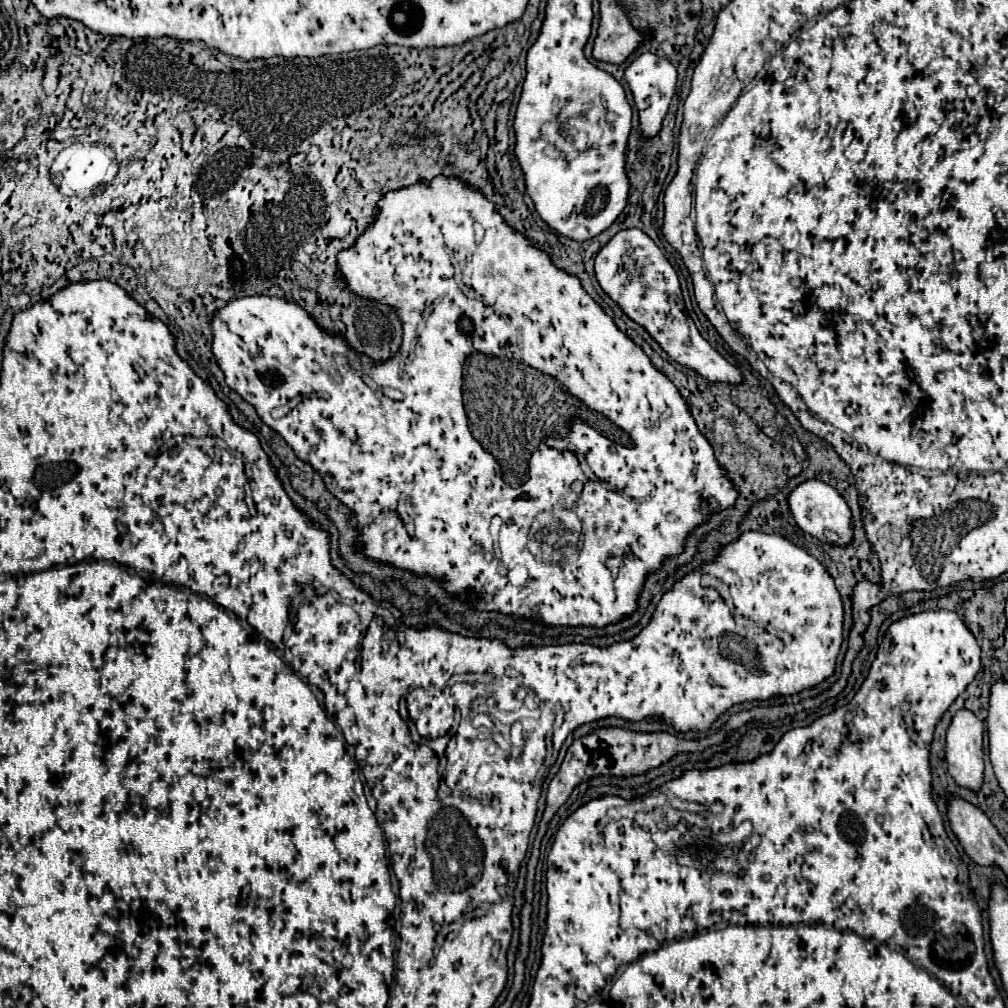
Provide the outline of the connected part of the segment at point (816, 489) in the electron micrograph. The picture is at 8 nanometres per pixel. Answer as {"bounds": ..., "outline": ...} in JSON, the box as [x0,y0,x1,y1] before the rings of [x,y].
{"bounds":[788,481,854,547],"outline":[[[806,481],[806,483],[798,485],[790,493],[788,501],[790,501],[790,513],[794,515],[794,519],[796,519],[796,523],[798,523],[798,527],[802,531],[810,533],[812,537],[820,539],[822,543],[830,543],[832,541],[830,533],[832,533],[832,535],[838,535],[836,541],[834,541],[836,545],[840,545],[840,547],[852,545],[852,539],[854,539],[852,511],[850,511],[848,503],[842,499],[842,495],[834,487],[830,487],[830,485],[822,483],[822,481]]]}

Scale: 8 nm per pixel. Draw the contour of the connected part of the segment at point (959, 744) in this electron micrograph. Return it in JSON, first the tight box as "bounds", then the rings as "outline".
{"bounds":[946,709,984,793],"outline":[[[960,709],[946,733],[946,763],[952,779],[974,793],[984,785],[982,721],[966,709]]]}

